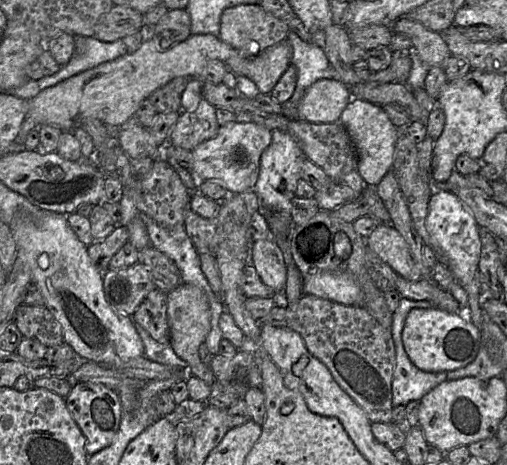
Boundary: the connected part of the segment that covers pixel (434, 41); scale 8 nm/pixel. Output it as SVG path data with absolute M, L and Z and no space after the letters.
M399 17L390 27L393 33L402 33L411 39L415 52L429 67L442 67L452 55L443 35L427 29L420 22Z

